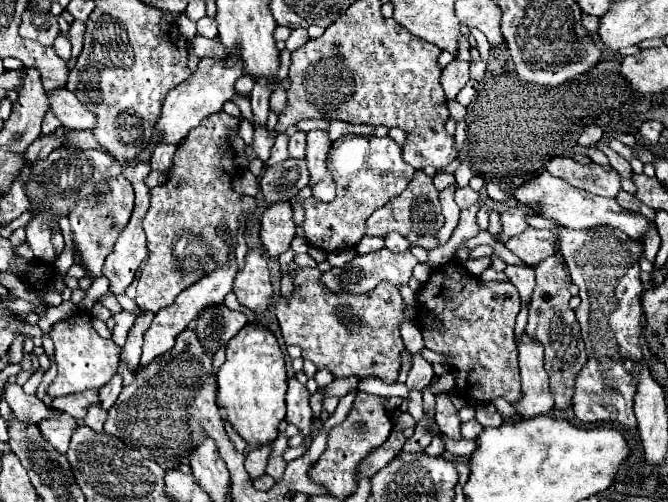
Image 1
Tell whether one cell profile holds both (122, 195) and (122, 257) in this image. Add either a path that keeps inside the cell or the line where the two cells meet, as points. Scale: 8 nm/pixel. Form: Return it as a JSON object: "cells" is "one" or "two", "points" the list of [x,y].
{"cells":"two","points":[[103,275],[105,260],[109,254],[112,254],[112,249],[114,249],[121,232],[127,227],[134,210],[134,188],[131,182],[122,175]]}

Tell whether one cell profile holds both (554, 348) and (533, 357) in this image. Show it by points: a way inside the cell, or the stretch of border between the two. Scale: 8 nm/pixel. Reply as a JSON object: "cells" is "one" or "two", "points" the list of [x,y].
{"cells":"two","points":[[525,333],[533,340],[539,341],[539,344],[542,344],[544,348],[544,369],[547,371],[549,388],[554,398],[553,411]]}

